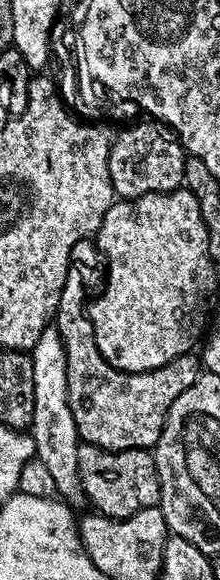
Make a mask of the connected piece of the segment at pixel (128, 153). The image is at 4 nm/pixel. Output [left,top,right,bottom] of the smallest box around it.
[109,119,185,199]

